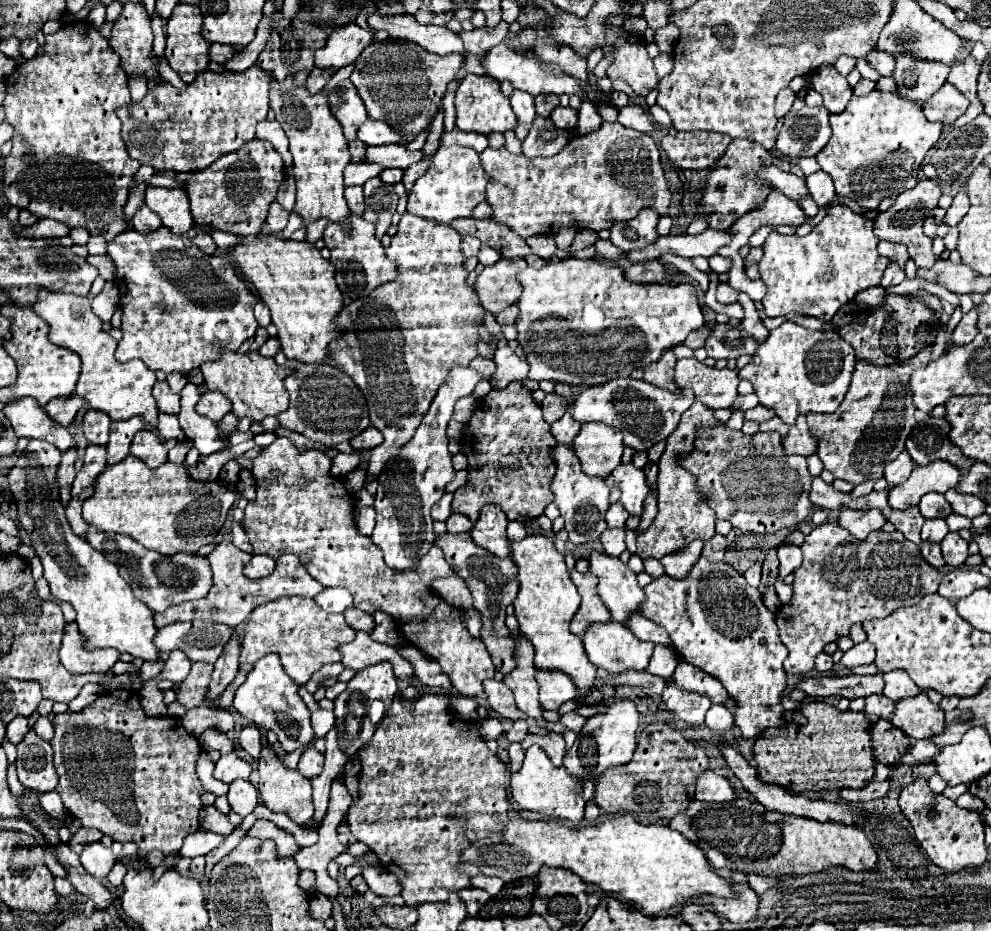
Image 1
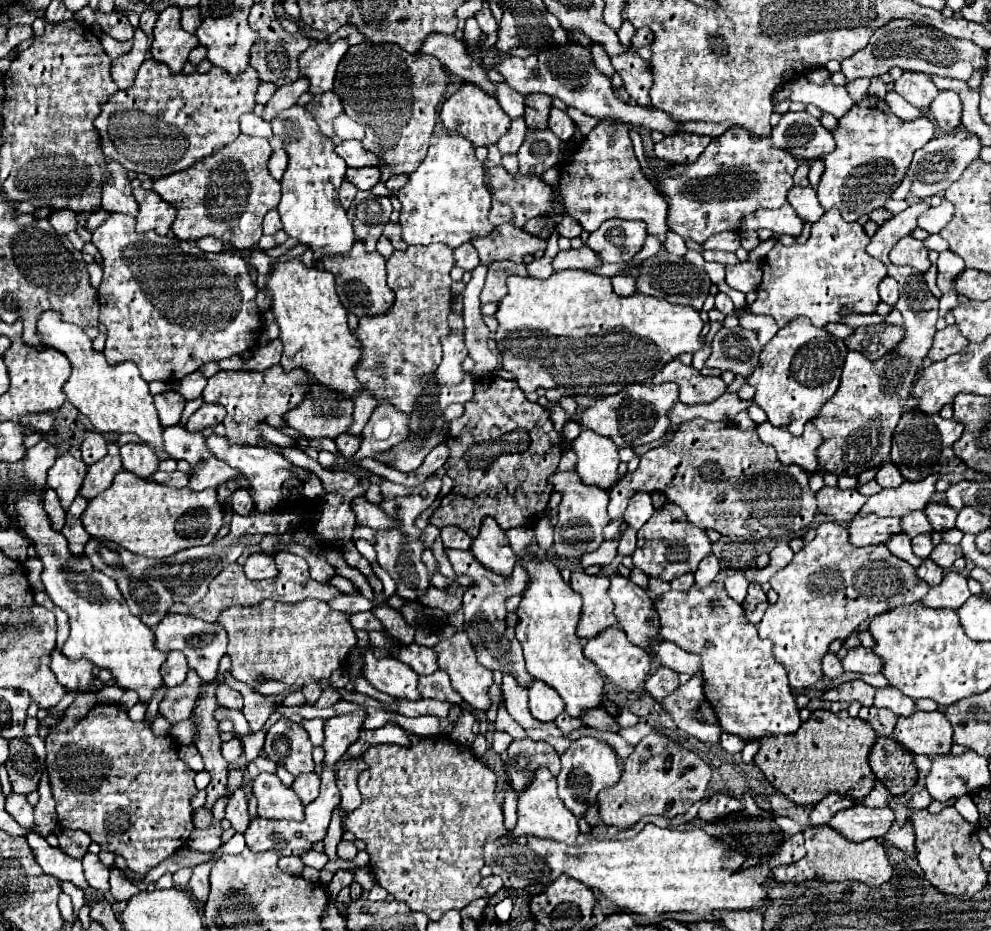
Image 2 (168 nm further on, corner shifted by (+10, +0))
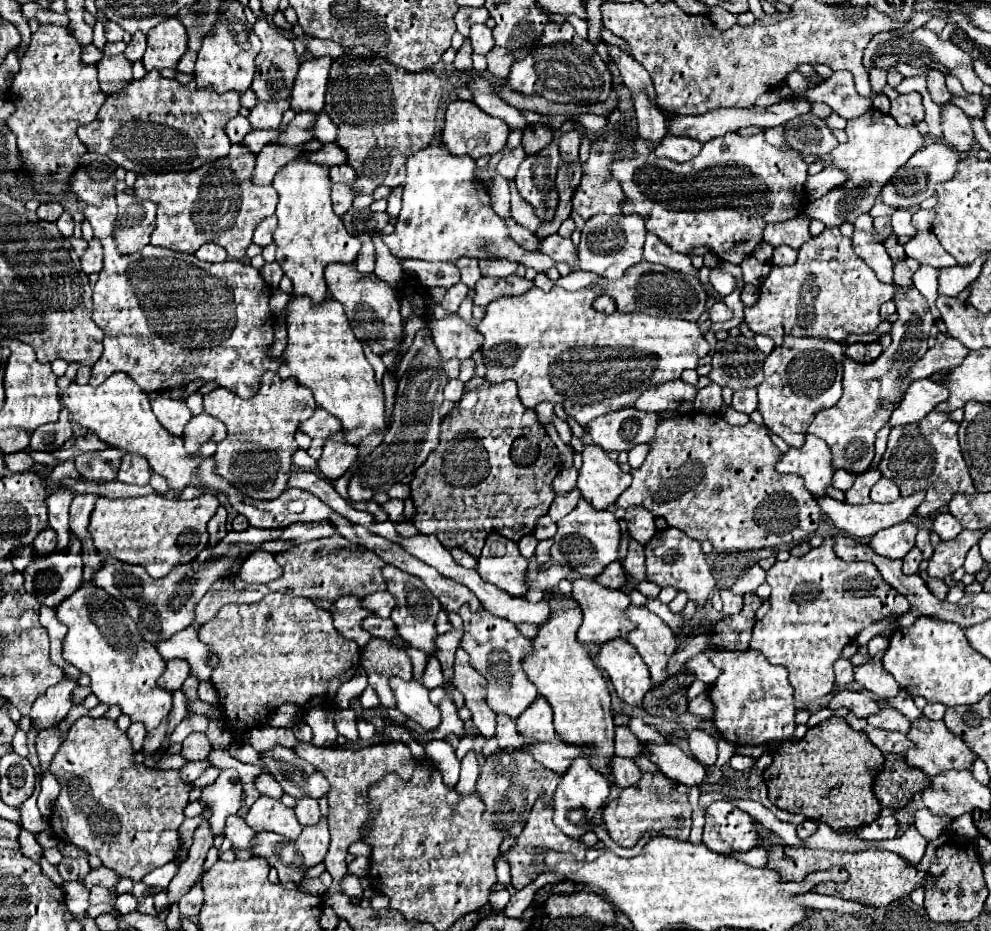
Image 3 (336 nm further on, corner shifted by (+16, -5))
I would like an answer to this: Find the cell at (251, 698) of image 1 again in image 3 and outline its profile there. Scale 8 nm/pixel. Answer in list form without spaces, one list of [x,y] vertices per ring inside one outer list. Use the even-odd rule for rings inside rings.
[[[274,746],[262,754],[262,766],[280,782],[286,794],[292,798],[324,798],[328,796],[328,780],[308,762],[298,758],[292,748]]]

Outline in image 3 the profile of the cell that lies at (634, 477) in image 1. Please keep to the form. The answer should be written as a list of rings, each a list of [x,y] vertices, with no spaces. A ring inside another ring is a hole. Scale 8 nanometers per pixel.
[[[632,506],[626,510],[626,524],[628,524],[628,532],[632,534],[632,538],[642,546],[646,546],[648,540],[652,540],[652,536],[656,534],[654,516],[642,506]]]

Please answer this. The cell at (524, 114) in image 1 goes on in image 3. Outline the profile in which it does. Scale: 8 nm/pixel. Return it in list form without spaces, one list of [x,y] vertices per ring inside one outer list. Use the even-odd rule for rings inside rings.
[[[518,146],[518,150],[514,150],[514,152],[506,152],[504,156],[502,156],[502,160],[498,162],[498,174],[502,176],[502,178],[506,178],[506,180],[514,180],[516,178],[516,170],[518,170],[518,166],[520,166],[520,162],[526,158],[526,152],[522,150],[522,146]]]

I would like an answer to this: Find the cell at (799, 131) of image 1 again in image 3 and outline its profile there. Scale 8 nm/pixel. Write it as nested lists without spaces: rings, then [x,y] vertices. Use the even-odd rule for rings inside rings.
[[[802,114],[792,118],[784,126],[786,142],[804,154],[814,154],[820,160],[828,158],[828,154],[838,146],[838,140],[834,138],[832,130],[826,126],[826,122],[814,114]]]

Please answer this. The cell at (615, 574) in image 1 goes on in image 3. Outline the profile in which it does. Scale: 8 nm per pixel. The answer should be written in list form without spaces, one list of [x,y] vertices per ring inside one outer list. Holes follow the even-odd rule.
[[[630,606],[626,610],[626,616],[636,624],[636,630],[628,634],[628,642],[640,652],[642,660],[648,664],[648,670],[652,674],[652,684],[660,686],[668,680],[668,660],[676,650],[676,636],[664,624],[656,614],[652,614],[648,608],[636,608]]]

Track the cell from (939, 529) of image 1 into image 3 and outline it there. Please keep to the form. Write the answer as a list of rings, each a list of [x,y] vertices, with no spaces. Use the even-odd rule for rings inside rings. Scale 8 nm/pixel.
[[[918,548],[910,550],[910,552],[906,554],[906,558],[904,558],[904,564],[902,564],[902,570],[904,570],[904,574],[906,574],[906,576],[912,576],[912,574],[916,574],[916,572],[918,572],[918,566],[920,566],[920,562],[922,562],[922,554],[920,554],[920,550],[918,550]]]

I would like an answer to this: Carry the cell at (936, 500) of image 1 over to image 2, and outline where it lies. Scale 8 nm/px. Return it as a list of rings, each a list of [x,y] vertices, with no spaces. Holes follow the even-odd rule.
[[[928,503],[924,513],[926,513],[934,531],[952,529],[954,523],[956,523],[956,515],[958,515],[958,511],[950,509],[948,505],[940,505],[940,503]]]

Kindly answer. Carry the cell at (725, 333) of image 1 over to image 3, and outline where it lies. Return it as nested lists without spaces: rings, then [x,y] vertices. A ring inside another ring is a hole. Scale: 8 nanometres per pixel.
[[[730,336],[716,344],[710,380],[732,390],[758,388],[760,382],[764,380],[764,360],[766,354],[758,350],[752,338]]]

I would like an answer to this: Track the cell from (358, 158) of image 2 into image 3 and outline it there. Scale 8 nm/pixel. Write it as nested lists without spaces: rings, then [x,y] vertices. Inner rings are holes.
[[[324,144],[318,152],[310,152],[308,160],[314,164],[322,164],[322,166],[338,166],[338,164],[346,162],[344,154],[346,152],[342,148],[338,148],[336,144]]]

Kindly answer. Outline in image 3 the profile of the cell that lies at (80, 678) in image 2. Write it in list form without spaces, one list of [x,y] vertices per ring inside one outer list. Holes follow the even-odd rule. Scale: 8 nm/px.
[[[64,678],[56,686],[50,686],[34,704],[30,710],[32,726],[36,730],[46,730],[62,722],[62,718],[72,708],[72,690],[78,686],[76,680]]]

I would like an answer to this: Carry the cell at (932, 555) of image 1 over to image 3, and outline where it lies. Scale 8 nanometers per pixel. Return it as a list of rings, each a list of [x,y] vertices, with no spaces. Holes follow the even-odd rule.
[[[930,578],[928,590],[930,590],[938,600],[944,600],[946,594],[948,594],[948,586],[946,586],[942,580],[936,580],[936,578]]]

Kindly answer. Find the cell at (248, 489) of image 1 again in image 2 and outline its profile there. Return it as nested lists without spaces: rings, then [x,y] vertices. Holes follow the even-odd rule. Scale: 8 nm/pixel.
[[[246,489],[234,491],[234,495],[232,495],[232,509],[236,513],[240,513],[240,515],[250,515],[254,511],[254,503],[252,503],[252,499],[250,499]]]

